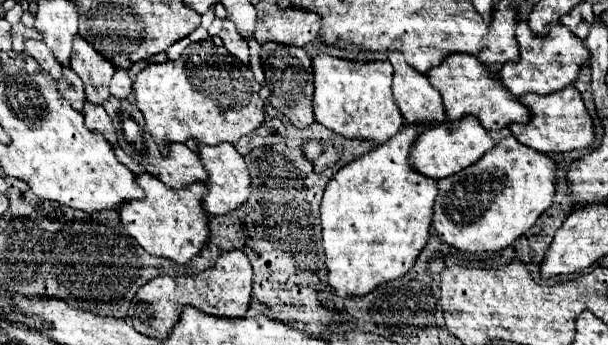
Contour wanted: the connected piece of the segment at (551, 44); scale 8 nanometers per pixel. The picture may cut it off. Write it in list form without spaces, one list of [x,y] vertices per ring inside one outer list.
[[[520,20],[518,30],[516,30],[516,40],[518,40],[518,48],[520,48],[518,62],[506,62],[500,70],[502,86],[512,96],[522,96],[522,94],[528,94],[528,92],[552,94],[552,92],[562,90],[564,86],[568,86],[576,80],[582,64],[586,64],[586,60],[590,56],[588,50],[584,48],[584,42],[580,38],[576,38],[562,24],[554,26],[548,36],[536,36],[528,28],[526,20]]]

